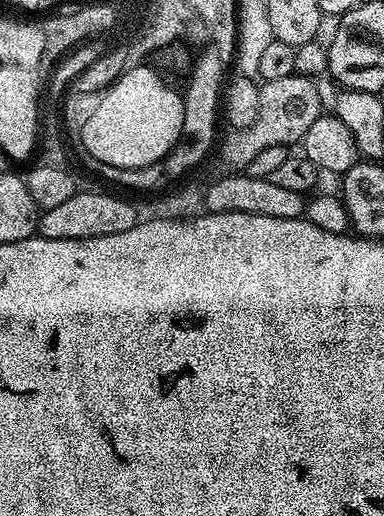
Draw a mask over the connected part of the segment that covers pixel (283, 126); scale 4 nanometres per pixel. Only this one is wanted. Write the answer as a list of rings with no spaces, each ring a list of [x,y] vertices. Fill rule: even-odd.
[[[296,74],[289,78],[268,80],[260,87],[261,110],[257,118],[249,127],[232,131],[232,136],[223,144],[223,152],[232,169],[246,169],[247,164],[269,146],[294,146],[302,141],[305,130],[309,130],[309,126],[313,126],[313,122],[317,122],[324,111],[323,96],[315,84],[318,83],[312,77]]]

